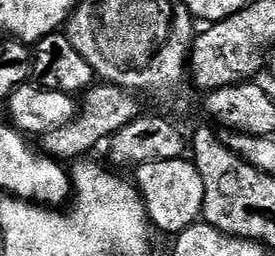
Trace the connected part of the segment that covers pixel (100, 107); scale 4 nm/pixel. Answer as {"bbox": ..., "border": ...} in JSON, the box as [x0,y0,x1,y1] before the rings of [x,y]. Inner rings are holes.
{"bbox":[41,84,141,160],"border":[[[96,84],[86,91],[81,98],[81,113],[74,118],[69,124],[65,124],[56,130],[50,130],[47,134],[42,135],[41,145],[42,153],[56,159],[64,160],[63,158],[71,158],[70,160],[83,160],[88,157],[87,154],[94,148],[98,142],[106,143],[112,134],[117,134],[121,128],[125,128],[134,122],[136,118],[140,117],[141,110],[139,110],[140,99],[136,97],[130,90],[122,90],[120,86],[113,86],[110,84]]]}

